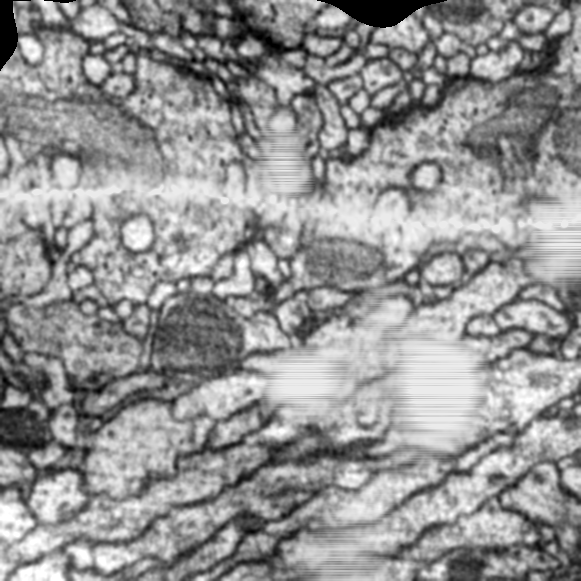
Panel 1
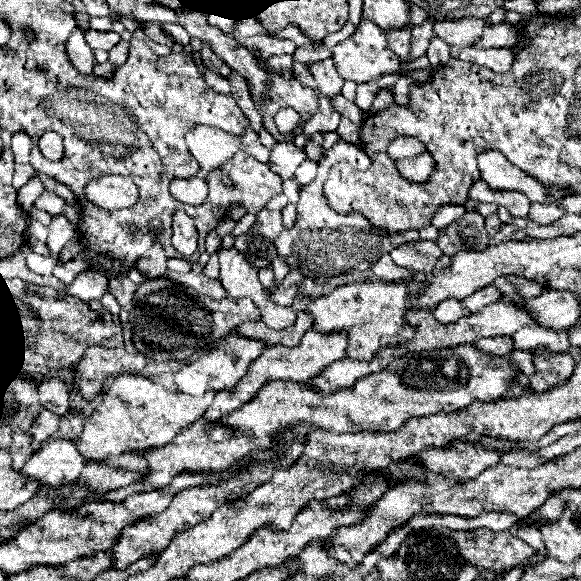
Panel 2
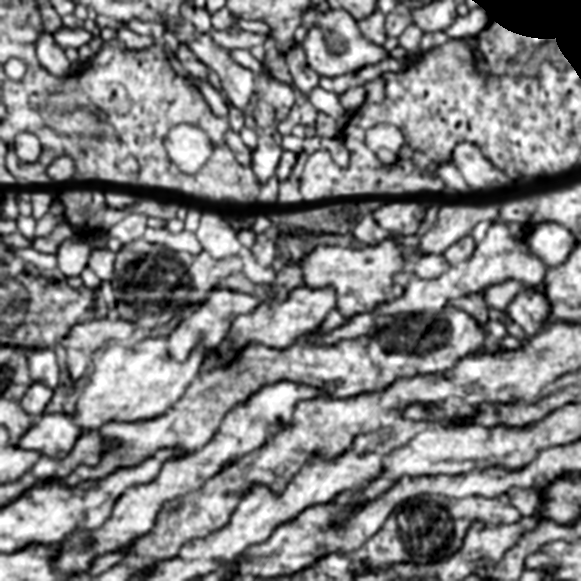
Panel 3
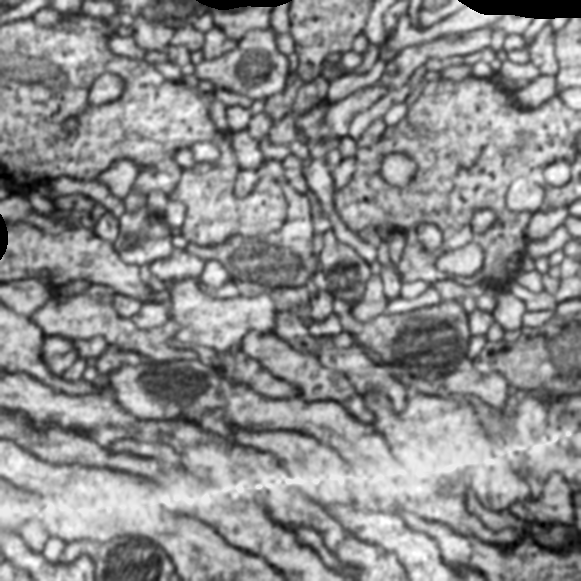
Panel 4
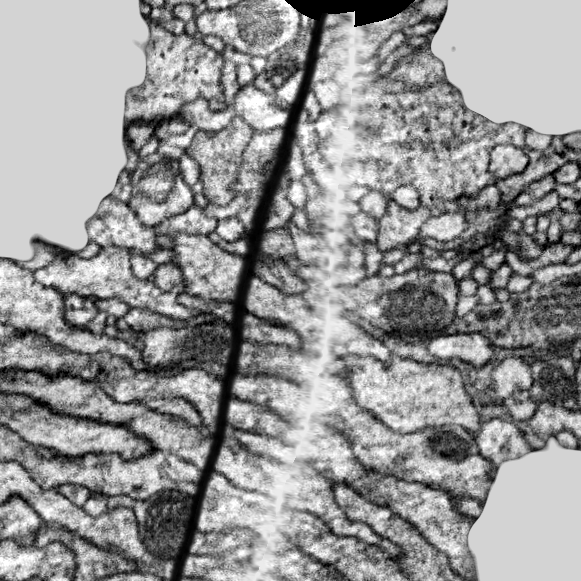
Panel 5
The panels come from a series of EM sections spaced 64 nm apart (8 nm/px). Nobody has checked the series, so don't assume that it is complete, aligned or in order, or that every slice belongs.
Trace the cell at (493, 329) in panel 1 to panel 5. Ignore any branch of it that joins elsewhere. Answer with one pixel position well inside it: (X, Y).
(167, 275)

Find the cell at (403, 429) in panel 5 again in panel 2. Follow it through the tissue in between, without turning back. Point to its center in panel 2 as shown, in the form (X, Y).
(138, 414)

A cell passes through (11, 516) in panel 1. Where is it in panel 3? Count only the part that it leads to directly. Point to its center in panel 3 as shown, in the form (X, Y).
(0, 461)

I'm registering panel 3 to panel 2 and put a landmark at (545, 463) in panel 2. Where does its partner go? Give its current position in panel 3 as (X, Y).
(533, 423)

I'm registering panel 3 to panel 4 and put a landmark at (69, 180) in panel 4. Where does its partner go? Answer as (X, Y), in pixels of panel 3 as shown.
(517, 174)

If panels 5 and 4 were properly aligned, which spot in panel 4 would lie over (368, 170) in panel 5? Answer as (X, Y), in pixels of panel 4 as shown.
(394, 205)

